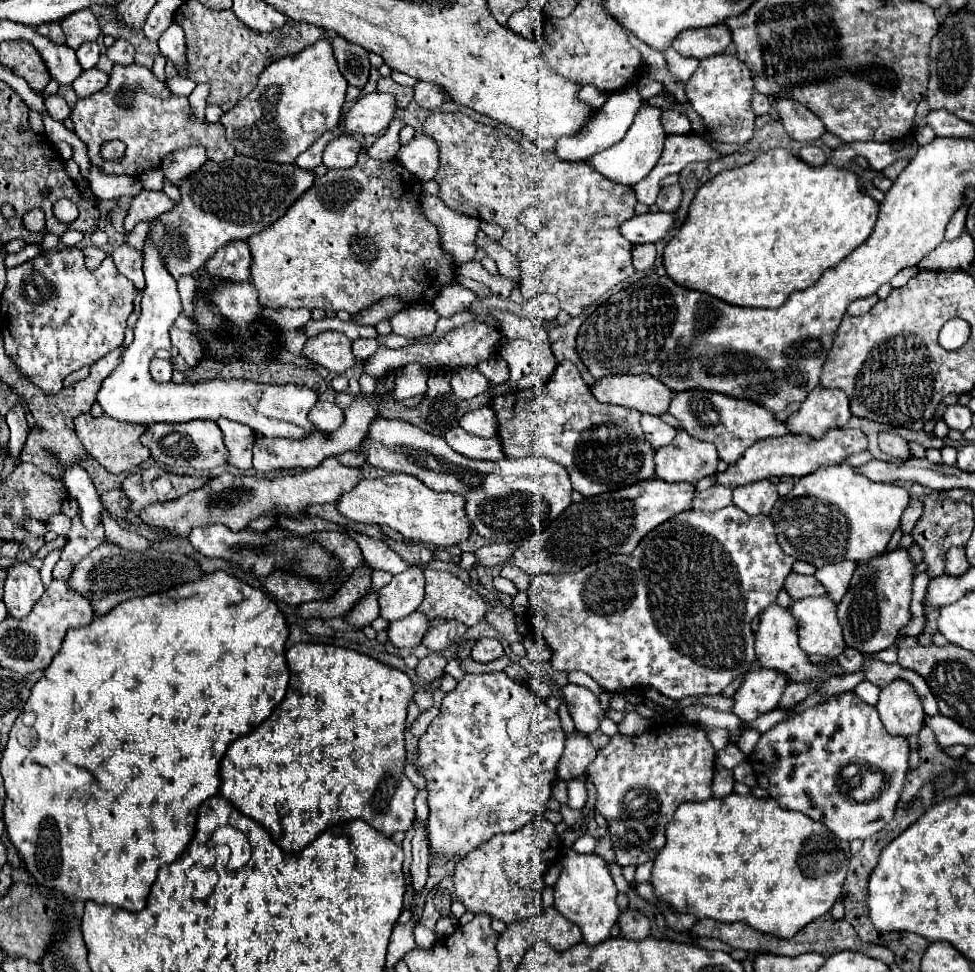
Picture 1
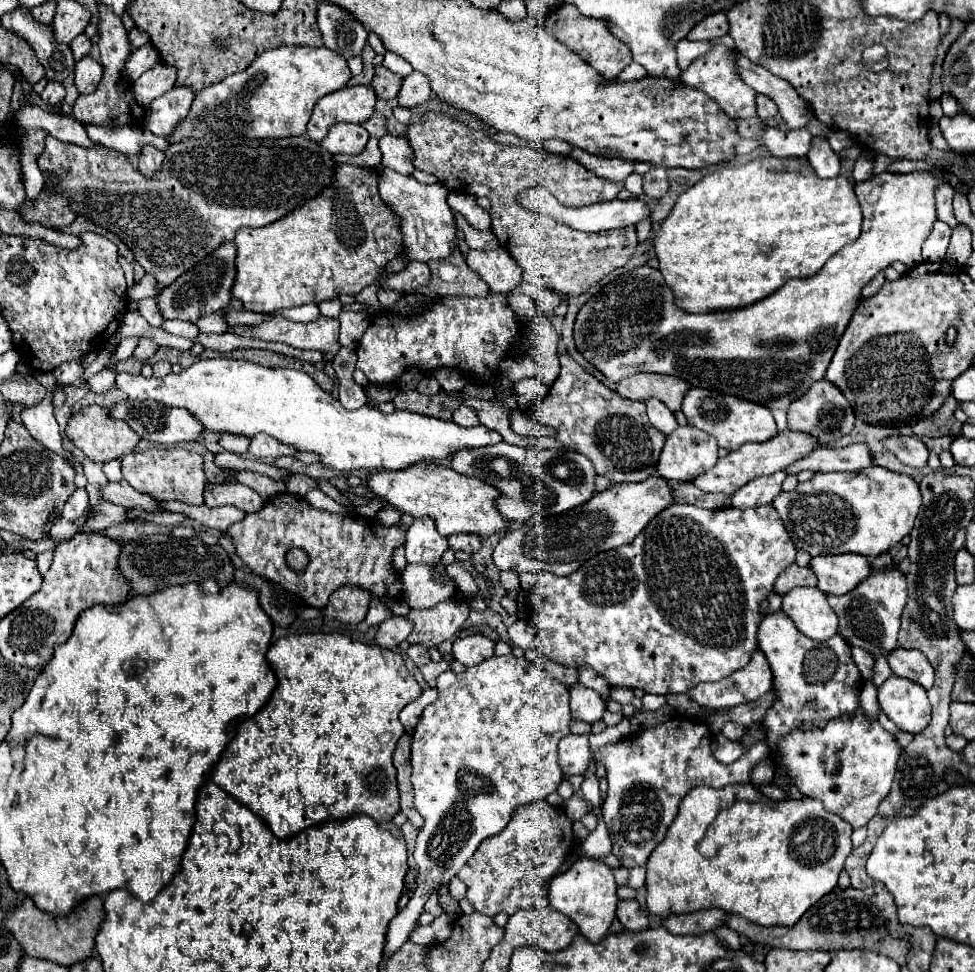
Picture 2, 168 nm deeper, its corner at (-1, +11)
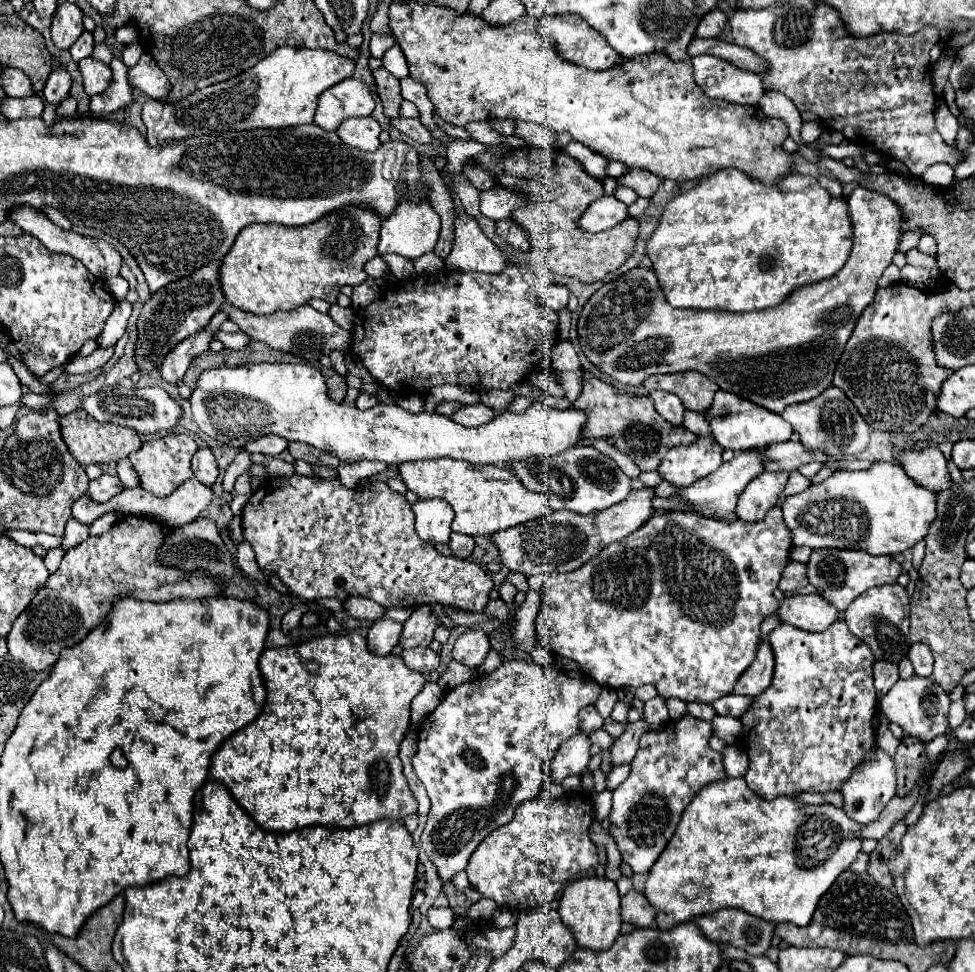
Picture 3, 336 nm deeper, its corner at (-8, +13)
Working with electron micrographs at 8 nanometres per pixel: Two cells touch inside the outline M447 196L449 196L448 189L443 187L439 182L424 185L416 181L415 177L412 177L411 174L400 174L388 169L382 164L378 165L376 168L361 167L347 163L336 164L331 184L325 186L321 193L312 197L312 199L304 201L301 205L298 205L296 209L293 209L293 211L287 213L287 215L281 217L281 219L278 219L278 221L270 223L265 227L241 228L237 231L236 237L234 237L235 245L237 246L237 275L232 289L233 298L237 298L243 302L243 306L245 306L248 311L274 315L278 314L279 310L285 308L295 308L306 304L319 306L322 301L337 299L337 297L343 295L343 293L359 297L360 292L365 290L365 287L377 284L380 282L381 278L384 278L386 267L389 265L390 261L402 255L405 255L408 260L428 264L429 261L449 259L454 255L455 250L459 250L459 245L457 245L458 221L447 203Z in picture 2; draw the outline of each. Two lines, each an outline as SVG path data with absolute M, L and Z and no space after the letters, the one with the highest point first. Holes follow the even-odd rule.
M347 163L336 164L331 184L325 186L321 193L312 197L312 199L304 201L301 205L298 205L296 209L293 209L293 211L287 213L287 215L281 217L281 219L278 219L278 221L270 223L265 227L239 229L236 237L234 237L235 245L237 246L237 275L232 289L233 298L237 298L243 302L243 306L245 306L248 311L274 315L278 314L279 310L285 308L295 308L306 304L319 306L322 301L337 299L337 297L343 295L343 293L359 297L360 292L365 290L365 287L379 283L380 279L384 278L386 267L390 261L404 255L402 219L400 219L399 215L397 215L389 205L385 204L384 199L381 198L379 180L380 171L375 167L361 167Z
M384 165L376 167L380 171L380 194L402 219L404 255L408 260L425 262L449 259L459 250L457 245L458 221L447 203L449 191L441 183L426 184L416 181L411 174L400 174Z

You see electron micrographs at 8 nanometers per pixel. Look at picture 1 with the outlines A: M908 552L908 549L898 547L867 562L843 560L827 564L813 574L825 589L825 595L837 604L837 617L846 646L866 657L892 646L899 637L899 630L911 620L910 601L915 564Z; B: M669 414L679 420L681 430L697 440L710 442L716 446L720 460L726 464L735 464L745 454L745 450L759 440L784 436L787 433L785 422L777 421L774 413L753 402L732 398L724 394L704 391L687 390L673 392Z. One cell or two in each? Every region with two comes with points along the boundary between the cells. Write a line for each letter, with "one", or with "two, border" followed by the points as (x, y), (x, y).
A: two, border (857, 563), (848, 589), (837, 605)
B: one

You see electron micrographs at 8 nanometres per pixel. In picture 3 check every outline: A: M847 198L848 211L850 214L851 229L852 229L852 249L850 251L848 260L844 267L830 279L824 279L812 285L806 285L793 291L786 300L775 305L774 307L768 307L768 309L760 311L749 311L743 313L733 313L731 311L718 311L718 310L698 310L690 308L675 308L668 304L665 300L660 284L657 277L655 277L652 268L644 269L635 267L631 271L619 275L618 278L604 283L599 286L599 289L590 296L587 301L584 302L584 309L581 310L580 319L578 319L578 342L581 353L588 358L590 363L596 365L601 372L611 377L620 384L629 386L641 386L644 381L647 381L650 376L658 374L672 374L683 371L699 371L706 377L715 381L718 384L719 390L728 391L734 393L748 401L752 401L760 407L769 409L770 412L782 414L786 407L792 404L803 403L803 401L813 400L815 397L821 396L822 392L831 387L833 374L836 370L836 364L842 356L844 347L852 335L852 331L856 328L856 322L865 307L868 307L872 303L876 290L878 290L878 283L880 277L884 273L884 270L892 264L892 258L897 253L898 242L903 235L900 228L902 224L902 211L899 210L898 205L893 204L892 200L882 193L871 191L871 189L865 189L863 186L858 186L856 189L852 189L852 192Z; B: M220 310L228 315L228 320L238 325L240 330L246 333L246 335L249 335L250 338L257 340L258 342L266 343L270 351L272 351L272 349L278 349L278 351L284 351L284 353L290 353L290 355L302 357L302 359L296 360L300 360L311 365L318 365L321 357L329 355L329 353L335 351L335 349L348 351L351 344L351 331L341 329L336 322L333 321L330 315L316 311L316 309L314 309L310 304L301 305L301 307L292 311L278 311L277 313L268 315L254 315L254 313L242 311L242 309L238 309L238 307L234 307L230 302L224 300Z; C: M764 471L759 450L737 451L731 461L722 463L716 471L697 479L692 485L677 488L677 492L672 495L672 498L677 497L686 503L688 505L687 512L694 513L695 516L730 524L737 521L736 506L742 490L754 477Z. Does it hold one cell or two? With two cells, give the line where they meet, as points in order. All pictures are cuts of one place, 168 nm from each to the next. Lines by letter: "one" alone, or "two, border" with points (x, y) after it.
A: one
B: one
C: one

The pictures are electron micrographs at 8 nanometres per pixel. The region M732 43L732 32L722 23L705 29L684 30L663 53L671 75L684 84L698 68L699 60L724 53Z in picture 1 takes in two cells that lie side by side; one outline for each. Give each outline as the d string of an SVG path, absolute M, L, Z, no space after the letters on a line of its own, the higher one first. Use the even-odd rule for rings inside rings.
M722 23L706 26L705 29L684 30L675 38L672 48L678 55L702 60L724 53L732 43L732 32L725 23Z
M668 48L663 51L664 56L667 59L667 67L671 72L671 75L680 84L684 84L689 81L690 76L694 74L696 68L698 68L699 60L692 57L678 55L674 48Z

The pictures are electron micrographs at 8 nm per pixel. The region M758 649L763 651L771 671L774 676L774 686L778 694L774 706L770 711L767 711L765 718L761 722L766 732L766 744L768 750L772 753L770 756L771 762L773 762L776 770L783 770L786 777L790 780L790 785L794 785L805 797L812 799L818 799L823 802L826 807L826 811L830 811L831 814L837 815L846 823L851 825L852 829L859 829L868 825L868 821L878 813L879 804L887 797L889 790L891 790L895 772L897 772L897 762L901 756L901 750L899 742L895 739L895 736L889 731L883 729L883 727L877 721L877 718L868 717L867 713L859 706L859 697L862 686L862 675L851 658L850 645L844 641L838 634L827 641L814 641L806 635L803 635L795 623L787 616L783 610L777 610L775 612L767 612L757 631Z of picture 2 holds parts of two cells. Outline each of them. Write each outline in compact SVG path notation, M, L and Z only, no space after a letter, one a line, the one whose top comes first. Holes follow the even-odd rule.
M783 610L767 612L757 631L758 649L763 651L774 676L774 686L778 694L774 706L767 711L761 722L766 732L766 744L771 753L781 736L788 735L792 729L824 726L834 717L843 713L854 713L859 706L862 675L851 658L850 645L838 634L827 641L814 641L803 635L795 623Z
M858 706L854 713L838 715L824 726L792 729L788 735L778 739L770 760L776 770L783 770L790 780L790 785L799 789L803 796L823 802L826 811L849 823L853 830L865 827L878 813L879 804L891 790L902 750L895 736L883 729L877 720L868 717Z

